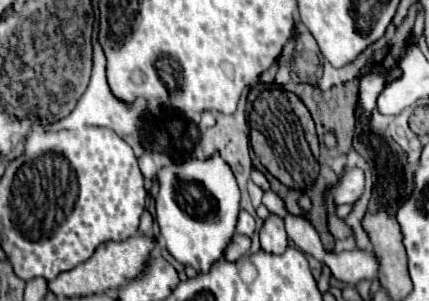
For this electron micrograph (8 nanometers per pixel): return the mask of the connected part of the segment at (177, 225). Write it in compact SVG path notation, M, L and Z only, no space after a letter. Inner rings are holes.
M219 154L201 158L201 160L189 158L181 162L171 162L171 166L163 166L157 172L157 182L159 182L159 194L155 198L155 218L159 224L159 232L163 236L165 248L181 264L189 264L201 272L207 272L211 264L223 256L223 250L231 242L231 236L237 224L239 186L235 182L231 168L227 166L227 162L223 162L223 158L219 158Z

